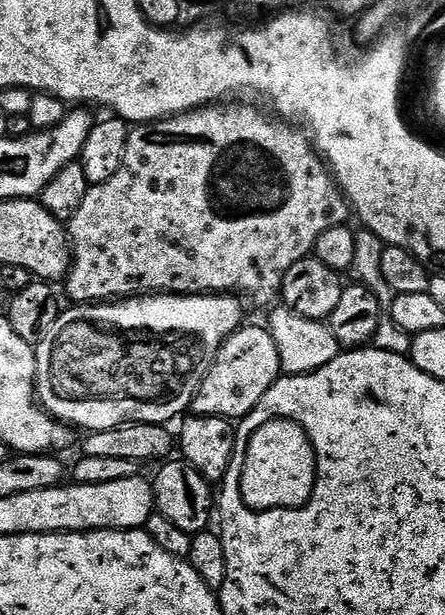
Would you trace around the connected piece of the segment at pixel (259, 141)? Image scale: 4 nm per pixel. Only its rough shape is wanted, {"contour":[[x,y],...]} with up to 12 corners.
{"contour":[[251,102],[131,128],[68,301],[267,304],[349,205]]}

